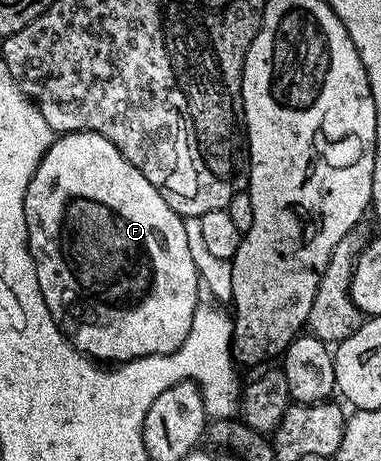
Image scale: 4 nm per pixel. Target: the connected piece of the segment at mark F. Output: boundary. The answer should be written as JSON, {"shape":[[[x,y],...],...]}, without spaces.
{"shape":[[[69,132],[60,135],[49,146],[49,150],[41,158],[33,178],[29,182],[29,190],[25,190],[25,226],[27,227],[27,245],[31,251],[33,262],[37,266],[37,282],[41,286],[41,294],[45,298],[45,306],[49,306],[51,316],[59,325],[60,332],[71,341],[71,345],[85,356],[99,362],[126,362],[142,356],[164,356],[181,346],[189,334],[193,324],[193,314],[200,307],[199,268],[195,265],[193,246],[185,234],[184,217],[178,216],[165,202],[163,193],[154,188],[141,174],[137,166],[133,166],[109,142],[109,138],[100,132]]]}

